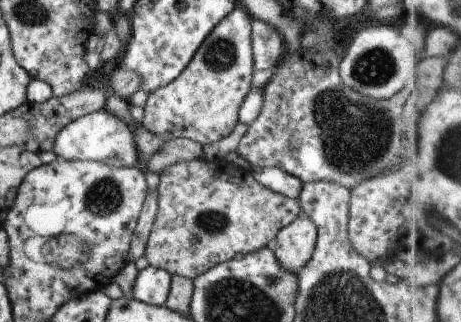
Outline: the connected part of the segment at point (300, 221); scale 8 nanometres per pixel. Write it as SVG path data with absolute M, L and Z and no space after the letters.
M302 215L279 229L271 244L279 266L297 277L299 269L304 267L312 255L315 237L315 225Z

